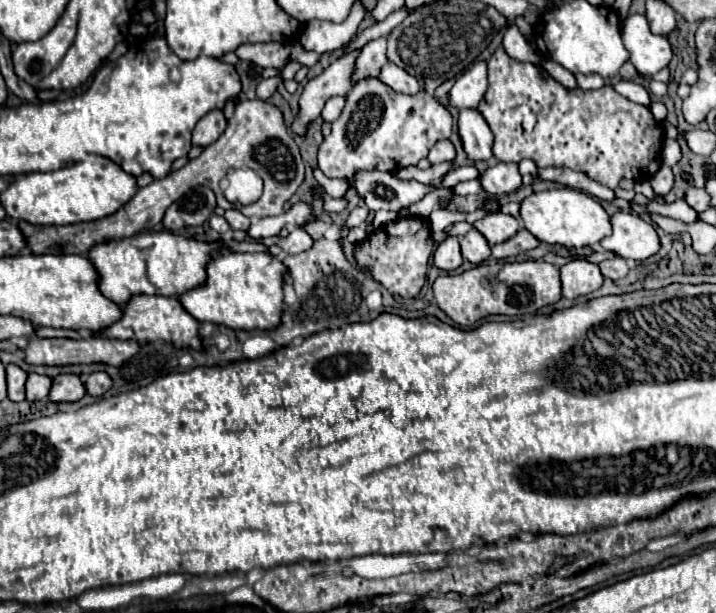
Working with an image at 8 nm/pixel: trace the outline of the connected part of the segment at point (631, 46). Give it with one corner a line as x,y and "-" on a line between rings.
631,14
623,20
623,44
631,54
631,64
647,78
671,62
671,44
667,36
653,34
647,18
641,14

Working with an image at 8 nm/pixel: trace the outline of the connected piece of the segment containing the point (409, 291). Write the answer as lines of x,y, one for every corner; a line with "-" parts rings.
399,216
397,220
373,230
363,242
355,244
355,250
353,250
353,256
355,256
355,262
359,268
367,270
369,276
379,282
389,294
393,296
401,296
401,298
415,298
423,284
425,284
425,276
427,276
427,262
429,262
429,256
433,252
433,246
435,246
435,240
431,236
431,222
425,220
425,218
417,218
417,216

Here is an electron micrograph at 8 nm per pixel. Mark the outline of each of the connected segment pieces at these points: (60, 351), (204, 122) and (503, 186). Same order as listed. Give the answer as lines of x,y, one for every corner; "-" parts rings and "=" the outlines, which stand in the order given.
33,338
25,350
25,360
29,364
49,364
49,366
65,366
65,364
89,364
89,362
103,362
109,366
121,366
129,358
139,352
141,344
135,340
115,340
115,338
89,338
89,340
47,340
47,338
=
211,110
207,112
193,130
193,146
209,146
215,142
227,128
227,120
223,116
223,110
=
497,162
493,168
487,168
479,176
479,182
485,192
495,194
495,196
513,192
521,186
519,166
515,162

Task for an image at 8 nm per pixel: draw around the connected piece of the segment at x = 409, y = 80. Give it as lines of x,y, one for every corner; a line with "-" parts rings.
387,62
381,72
379,72
379,80
383,84
387,84
389,88
393,88
395,92
403,92
403,94
417,94
421,90
417,78
413,78
411,74
407,74
403,68
399,68
393,62

